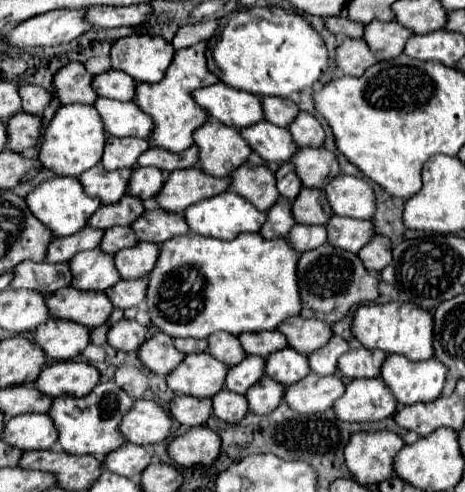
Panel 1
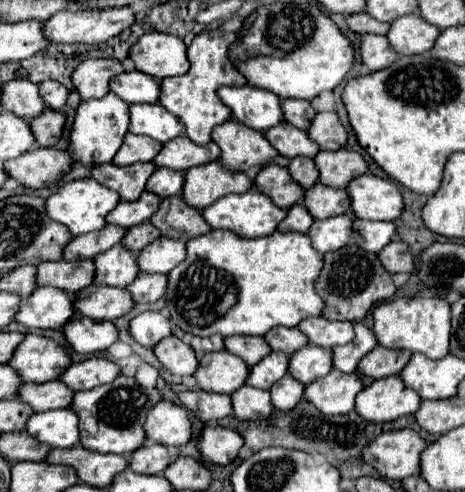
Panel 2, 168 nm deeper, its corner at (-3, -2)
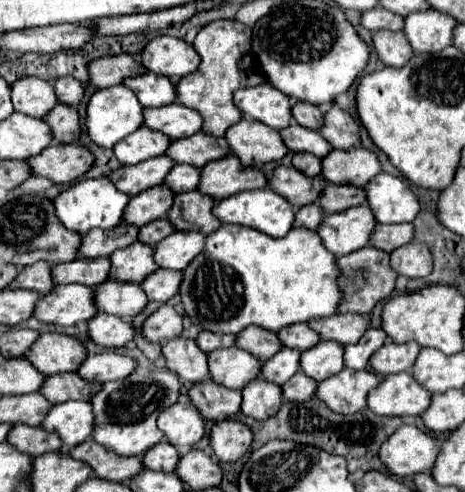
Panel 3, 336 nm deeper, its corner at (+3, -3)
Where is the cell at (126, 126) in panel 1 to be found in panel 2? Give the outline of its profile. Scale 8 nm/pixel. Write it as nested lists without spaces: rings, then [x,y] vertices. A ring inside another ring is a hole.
[[[130,104],[130,134],[144,134],[164,144],[180,136],[182,130],[180,122],[158,104]]]

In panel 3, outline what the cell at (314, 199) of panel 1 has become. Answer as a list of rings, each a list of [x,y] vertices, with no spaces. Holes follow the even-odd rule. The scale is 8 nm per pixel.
[[[326,183],[322,197],[318,203],[324,207],[324,213],[338,213],[354,205],[364,205],[366,203],[366,191],[362,187],[352,187],[352,185],[334,185]]]

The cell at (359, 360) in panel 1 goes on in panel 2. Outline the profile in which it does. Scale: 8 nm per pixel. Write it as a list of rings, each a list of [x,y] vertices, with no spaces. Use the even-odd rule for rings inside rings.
[[[376,346],[358,362],[358,372],[374,380],[384,376],[394,376],[402,370],[402,366],[406,366],[408,358],[410,358],[408,350],[388,350]]]

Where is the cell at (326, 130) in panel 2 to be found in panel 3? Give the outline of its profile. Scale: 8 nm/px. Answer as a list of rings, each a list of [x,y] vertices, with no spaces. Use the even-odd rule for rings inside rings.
[[[332,105],[326,113],[326,123],[320,133],[334,149],[350,149],[360,143],[360,123],[338,105]]]

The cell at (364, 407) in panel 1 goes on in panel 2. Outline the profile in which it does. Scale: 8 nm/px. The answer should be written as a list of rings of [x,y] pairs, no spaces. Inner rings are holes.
[[[400,376],[374,380],[356,396],[356,412],[368,422],[392,422],[418,410],[420,396],[406,388]]]

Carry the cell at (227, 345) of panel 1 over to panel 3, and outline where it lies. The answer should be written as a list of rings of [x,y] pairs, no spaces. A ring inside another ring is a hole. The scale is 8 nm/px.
[[[246,327],[246,331],[238,333],[236,347],[242,347],[250,351],[254,357],[268,361],[272,355],[276,355],[284,345],[280,343],[278,335],[272,331],[266,331],[262,327]]]

